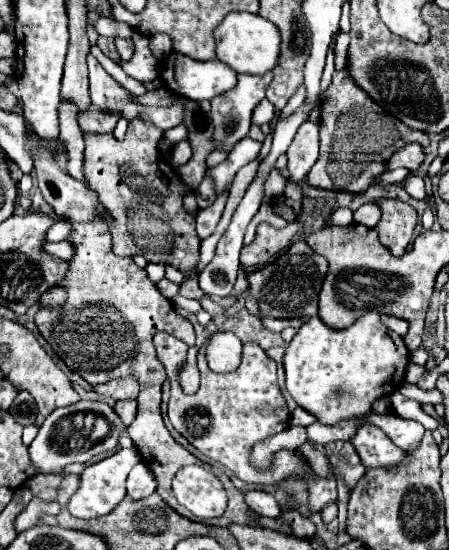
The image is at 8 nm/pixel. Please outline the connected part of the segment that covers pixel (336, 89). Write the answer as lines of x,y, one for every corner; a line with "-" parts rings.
334,72
332,84
324,94
320,120
320,158
308,172
306,180
312,186
344,190
344,192
364,192
372,178
386,168
390,156
410,142
428,146
428,134
412,130
394,116
386,114
370,96
364,96
350,80
348,74

